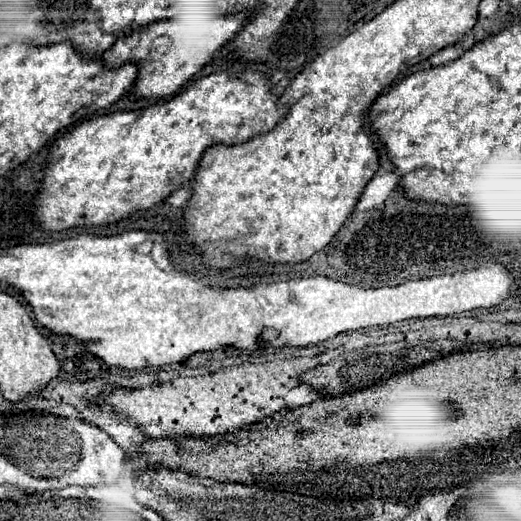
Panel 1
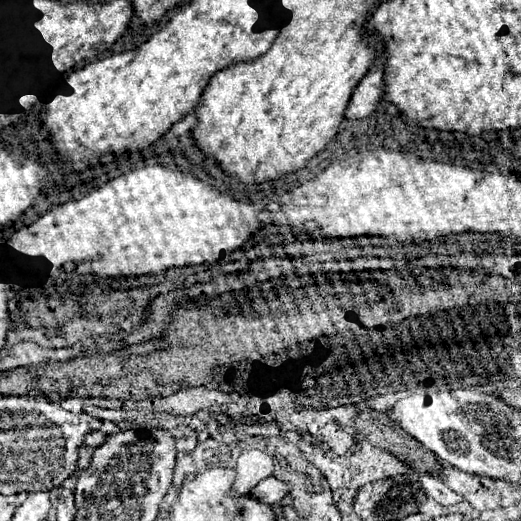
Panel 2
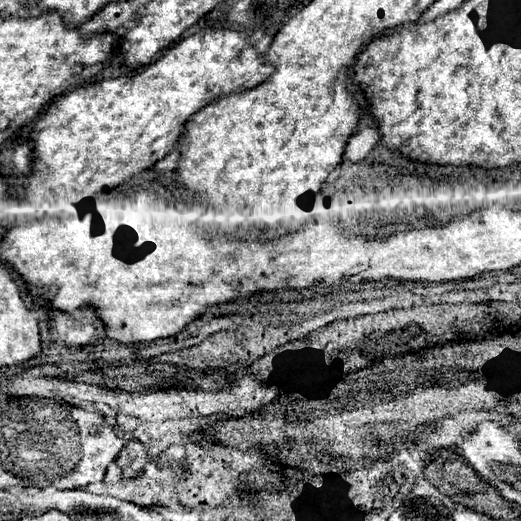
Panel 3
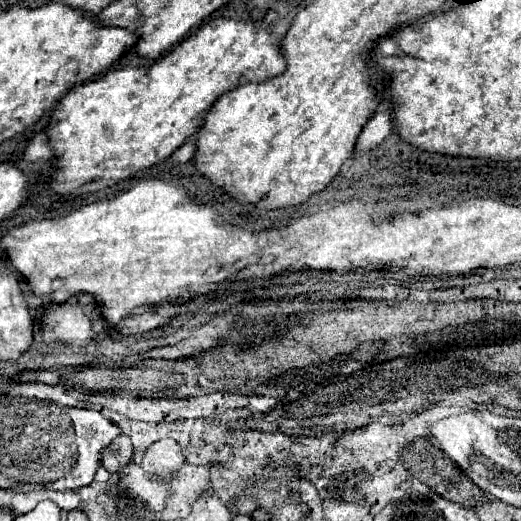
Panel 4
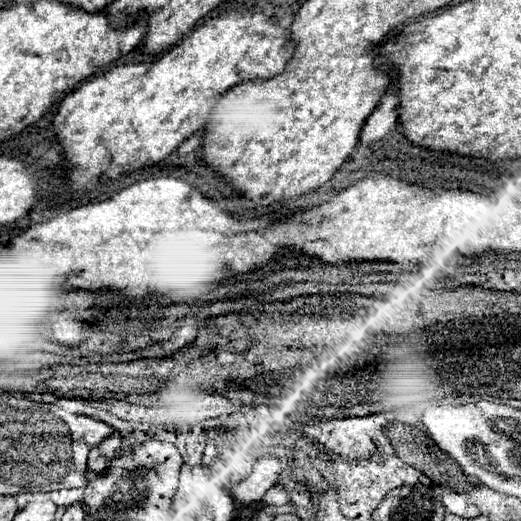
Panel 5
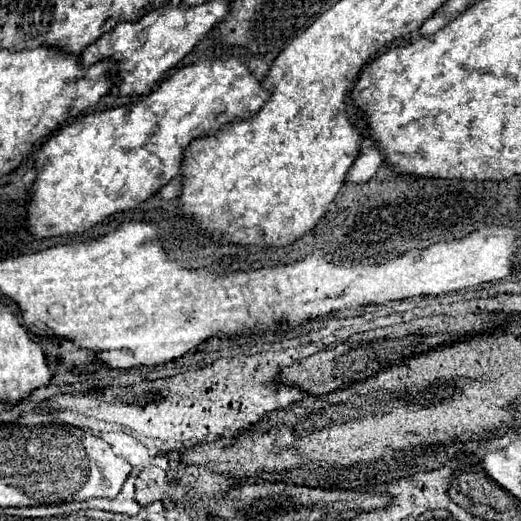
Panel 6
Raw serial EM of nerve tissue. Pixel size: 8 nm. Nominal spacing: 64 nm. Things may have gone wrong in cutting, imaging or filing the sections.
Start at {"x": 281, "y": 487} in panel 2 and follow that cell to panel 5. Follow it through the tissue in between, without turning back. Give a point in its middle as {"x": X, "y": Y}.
{"x": 278, "y": 496}

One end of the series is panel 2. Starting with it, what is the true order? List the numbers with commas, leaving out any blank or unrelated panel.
2, 5, 4, 3, 6, 1

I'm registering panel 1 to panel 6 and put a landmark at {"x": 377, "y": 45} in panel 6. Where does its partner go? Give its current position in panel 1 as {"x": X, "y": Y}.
{"x": 409, "y": 59}

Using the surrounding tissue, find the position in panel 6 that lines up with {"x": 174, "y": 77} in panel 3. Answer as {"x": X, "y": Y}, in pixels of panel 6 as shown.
{"x": 183, "y": 94}

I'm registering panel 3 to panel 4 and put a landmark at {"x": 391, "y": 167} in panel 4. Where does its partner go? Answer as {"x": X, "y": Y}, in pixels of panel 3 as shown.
{"x": 385, "y": 168}

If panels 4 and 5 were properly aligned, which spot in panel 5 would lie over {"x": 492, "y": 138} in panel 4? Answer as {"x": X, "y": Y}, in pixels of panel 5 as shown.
{"x": 487, "y": 143}

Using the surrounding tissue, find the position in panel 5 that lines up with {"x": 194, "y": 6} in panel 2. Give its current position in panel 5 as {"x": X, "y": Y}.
{"x": 219, "y": 13}

